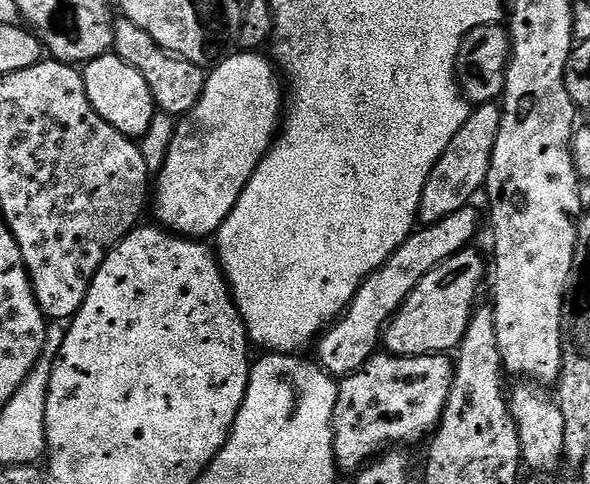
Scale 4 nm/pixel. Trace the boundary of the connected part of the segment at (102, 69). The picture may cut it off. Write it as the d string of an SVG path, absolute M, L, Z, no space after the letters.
M113 54L98 56L81 69L84 78L84 90L88 94L88 102L116 130L120 130L131 138L139 138L150 128L156 117L152 90L148 90L148 82L140 75L136 66L128 66L120 57Z

